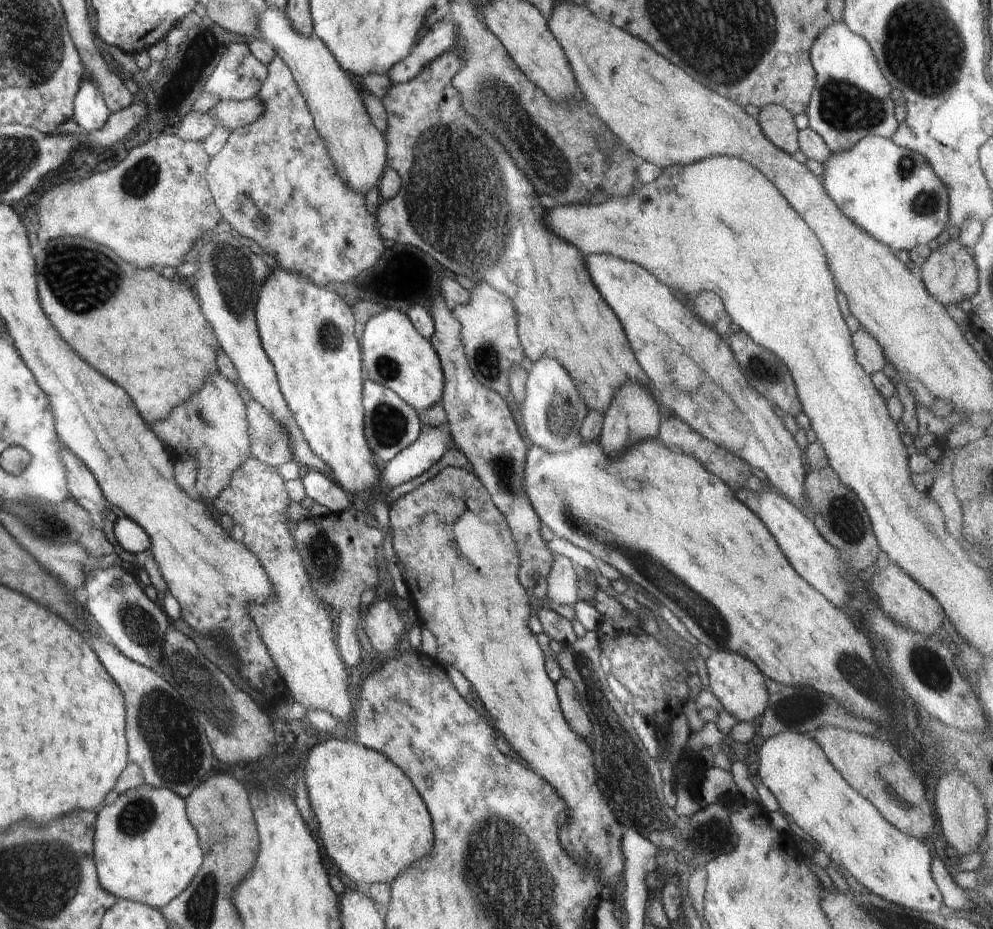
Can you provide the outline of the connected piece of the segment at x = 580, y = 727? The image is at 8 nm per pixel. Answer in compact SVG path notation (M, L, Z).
M563 676L555 682L555 687L561 711L569 727L574 732L578 732L580 736L584 736L584 738L588 736L590 738L593 728L589 716L578 698L575 684L569 678Z

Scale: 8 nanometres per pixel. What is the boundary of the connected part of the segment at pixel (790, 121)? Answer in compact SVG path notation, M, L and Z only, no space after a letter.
M768 103L754 112L764 136L776 148L794 155L799 148L798 131L793 114L782 105Z

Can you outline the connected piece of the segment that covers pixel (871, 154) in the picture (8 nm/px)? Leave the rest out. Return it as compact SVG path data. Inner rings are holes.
M867 136L852 148L832 153L820 180L836 208L891 251L926 247L948 228L946 185L926 157L900 148L892 139Z

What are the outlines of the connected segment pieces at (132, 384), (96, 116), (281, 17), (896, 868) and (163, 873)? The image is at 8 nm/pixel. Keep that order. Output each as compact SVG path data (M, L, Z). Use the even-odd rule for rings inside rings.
M60 236L58 240L46 242L46 248L42 252L38 252L36 256L38 256L38 280L42 280L42 284L38 284L38 288L42 288L42 304L46 304L46 312L50 312L50 320L54 320L54 328L58 328L58 332L62 332L62 336L66 336L66 340L70 340L70 344L74 344L74 352L78 352L78 356L86 356L86 360L90 360L90 364L94 364L94 368L98 368L98 372L102 372L102 376L110 376L110 380L114 380L114 384L122 384L122 388L126 388L126 392L130 392L130 396L134 396L134 404L138 404L138 410L142 412L142 416L146 416L148 424L166 420L166 416L178 404L188 402L186 398L191 398L194 392L198 392L198 388L203 388L204 378L208 374L218 370L217 351L222 348L211 324L206 324L206 320L200 312L199 300L194 298L194 294L190 292L188 286L168 280L168 278L156 274L154 270L138 270L138 268L126 264L124 260L120 260L110 248L104 248L104 246L84 240L84 238Z
M87 74L87 79L82 82L74 103L74 120L82 131L91 133L104 127L110 115L98 85L88 78Z
M270 6L262 11L259 31L275 54L289 66L326 150L338 168L338 176L342 176L342 182L355 193L366 197L371 188L378 188L387 167L387 142L374 126L352 79L318 37L314 34L309 37L299 34L283 11Z
M783 732L764 741L759 751L759 779L768 787L780 802L780 808L802 828L806 830L820 848L836 862L842 864L850 876L854 876L870 892L882 896L889 903L902 905L906 909L938 913L943 905L943 896L931 875L931 860L934 856L931 846L919 840L908 838L898 832L882 814L860 796L844 778L832 768L822 747L812 736L805 733Z
M144 783L136 790L120 794L116 802L106 804L98 812L94 826L93 857L98 870L98 880L103 888L120 899L136 901L159 910L172 902L172 899L194 880L196 872L202 866L204 854L198 848L196 830L186 818L184 800L164 787Z

